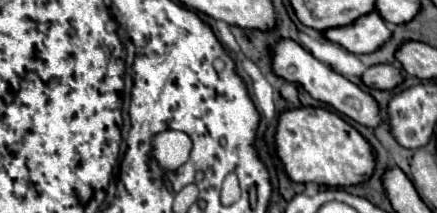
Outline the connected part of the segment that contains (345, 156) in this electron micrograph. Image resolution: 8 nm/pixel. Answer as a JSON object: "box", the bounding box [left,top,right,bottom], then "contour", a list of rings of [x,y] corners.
{"box":[277,108,375,188],"contour":[[[295,108],[279,116],[277,152],[293,182],[315,182],[329,188],[347,188],[367,182],[375,172],[373,146],[341,116],[325,108]]]}

